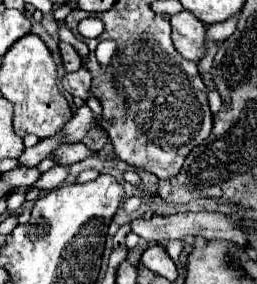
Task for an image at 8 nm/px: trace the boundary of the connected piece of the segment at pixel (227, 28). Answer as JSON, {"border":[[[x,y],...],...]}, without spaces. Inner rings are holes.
{"border":[[[233,16],[233,20],[225,20],[221,24],[209,24],[205,38],[213,40],[213,42],[223,42],[225,38],[229,38],[235,32],[237,26],[237,16]]]}

